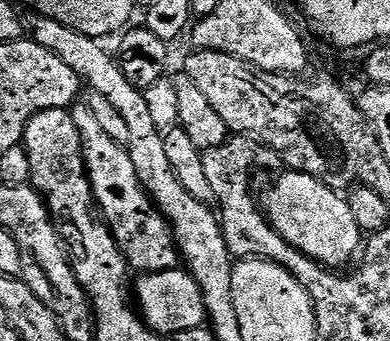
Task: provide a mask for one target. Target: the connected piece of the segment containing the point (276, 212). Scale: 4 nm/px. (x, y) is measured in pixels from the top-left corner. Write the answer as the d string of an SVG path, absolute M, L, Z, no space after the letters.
M287 170L275 184L275 189L261 200L261 208L271 225L299 252L310 256L324 266L335 266L343 260L343 252L351 252L359 244L361 230L351 213L350 203L339 197L340 193L328 184L322 184L318 175L306 176L303 170Z

